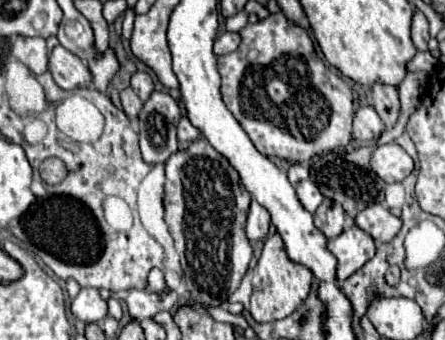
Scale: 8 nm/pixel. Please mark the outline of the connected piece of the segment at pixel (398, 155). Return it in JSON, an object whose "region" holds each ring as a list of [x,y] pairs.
{"region":[[[387,143],[373,151],[371,167],[385,183],[399,183],[413,171],[413,159],[397,143]]]}

